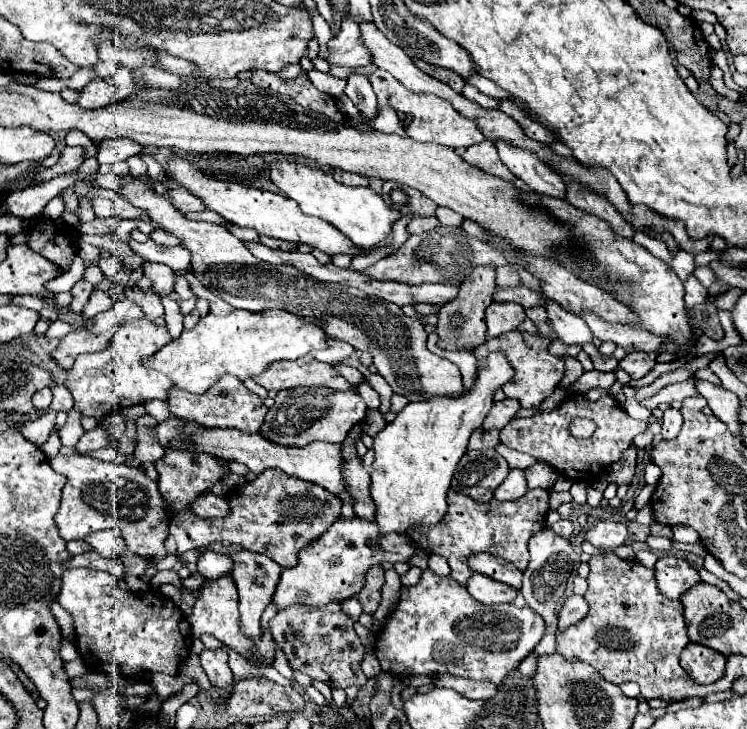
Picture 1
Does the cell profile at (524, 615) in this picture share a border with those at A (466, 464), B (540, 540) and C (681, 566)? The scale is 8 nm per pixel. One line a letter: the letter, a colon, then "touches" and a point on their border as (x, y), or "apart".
A: apart
B: touches (542, 636)
C: apart

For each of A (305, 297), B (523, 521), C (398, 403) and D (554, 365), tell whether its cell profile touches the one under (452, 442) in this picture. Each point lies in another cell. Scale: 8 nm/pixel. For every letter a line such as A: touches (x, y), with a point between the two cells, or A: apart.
A: touches (437, 396)
B: touches (439, 521)
C: touches (398, 412)
D: touches (507, 362)

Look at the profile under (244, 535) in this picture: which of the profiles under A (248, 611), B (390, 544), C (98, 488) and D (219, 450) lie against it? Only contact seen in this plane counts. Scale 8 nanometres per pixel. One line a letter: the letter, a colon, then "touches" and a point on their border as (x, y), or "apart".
A: touches (265, 556)
B: touches (309, 541)
C: touches (167, 535)
D: touches (300, 478)

